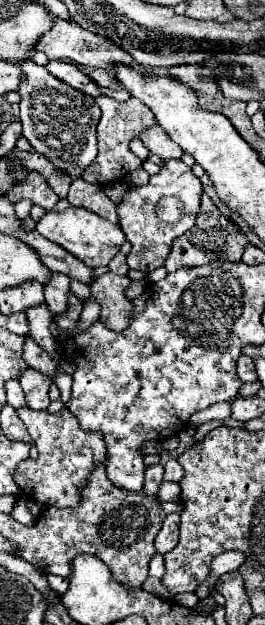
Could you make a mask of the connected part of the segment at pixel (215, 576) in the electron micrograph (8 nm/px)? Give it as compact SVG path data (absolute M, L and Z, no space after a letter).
M225 551L225 553L221 553L221 555L217 555L217 557L213 559L211 577L209 577L207 581L201 583L194 593L199 599L208 597L210 590L205 589L209 589L211 585L215 585L219 579L219 575L229 573L229 571L235 571L243 561L245 561L245 557L243 557L239 551Z

